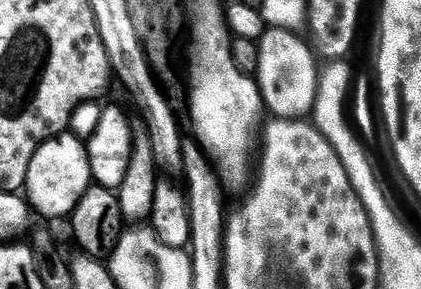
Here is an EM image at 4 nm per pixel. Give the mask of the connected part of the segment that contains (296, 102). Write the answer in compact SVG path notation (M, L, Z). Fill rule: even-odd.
M267 29L257 43L258 74L256 81L262 92L262 100L267 111L279 119L305 119L316 104L320 65L310 51L311 43L302 39L301 33L293 30Z

